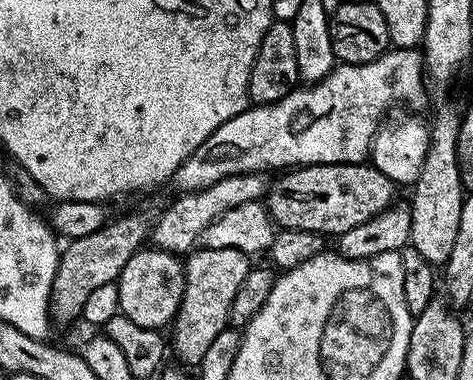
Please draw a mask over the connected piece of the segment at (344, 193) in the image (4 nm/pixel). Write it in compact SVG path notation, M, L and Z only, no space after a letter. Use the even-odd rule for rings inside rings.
M369 162L296 167L286 171L280 178L282 179L279 183L270 187L265 198L274 223L280 229L311 231L329 238L338 238L343 232L350 231L351 228L373 219L379 212L389 209L396 199L394 198L397 192L396 183Z

